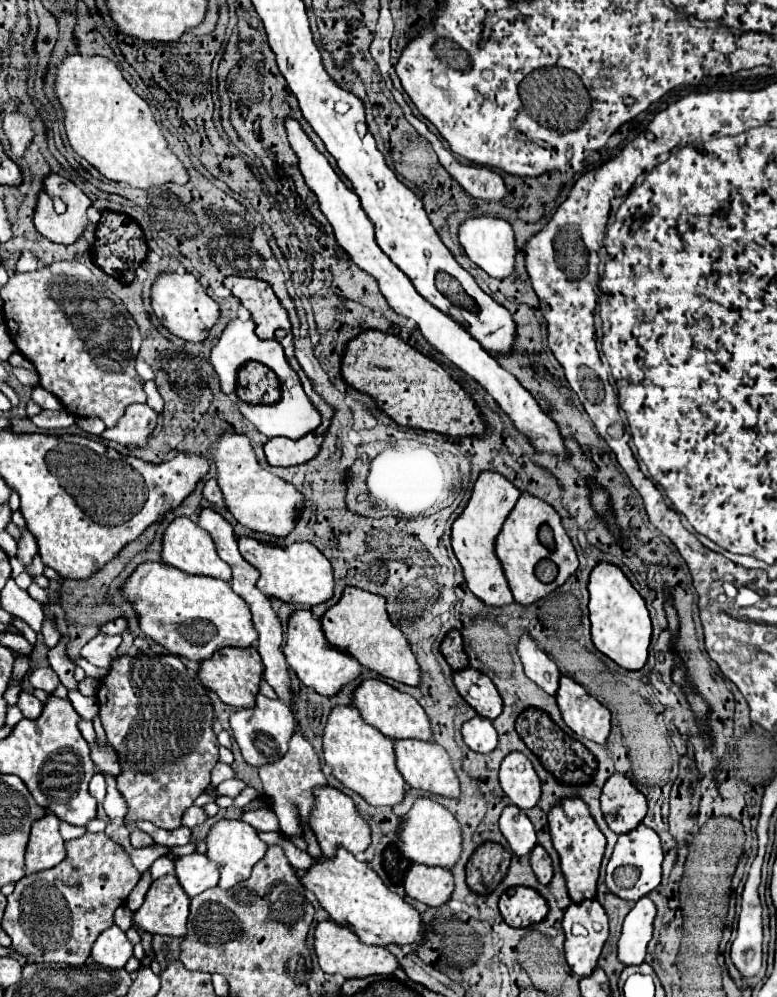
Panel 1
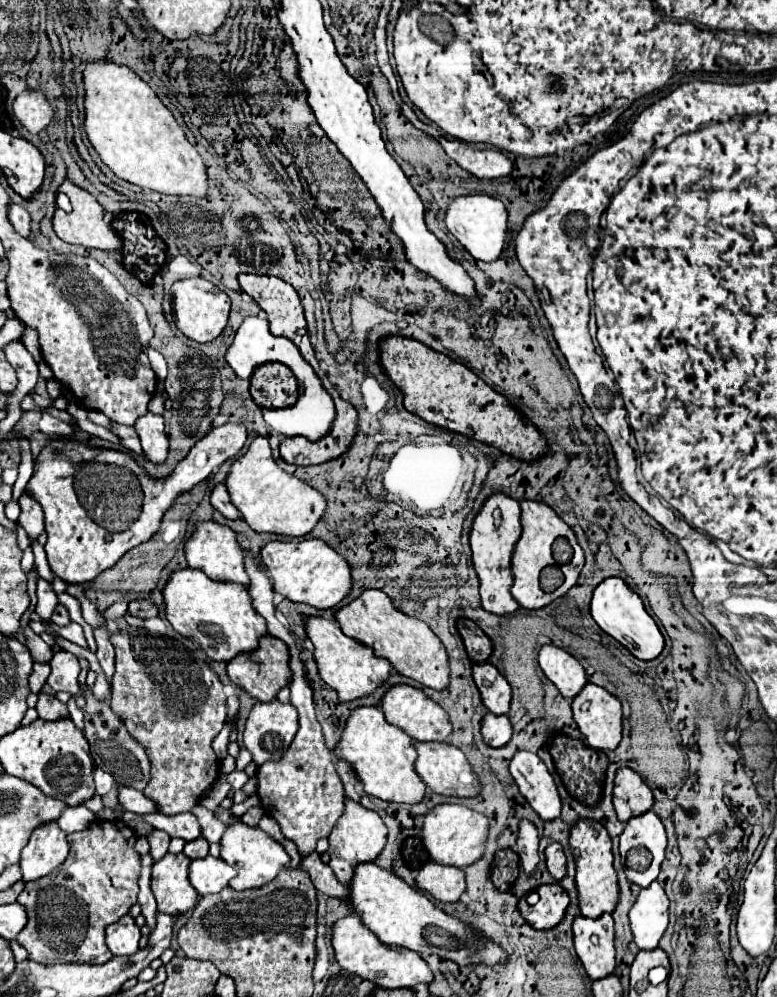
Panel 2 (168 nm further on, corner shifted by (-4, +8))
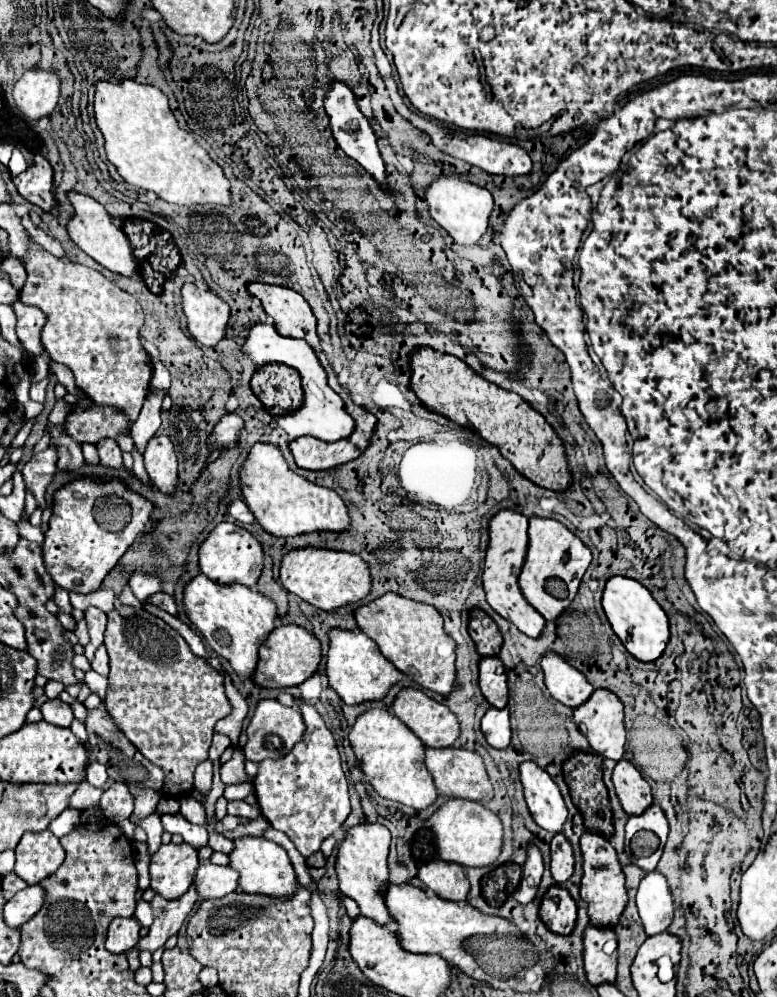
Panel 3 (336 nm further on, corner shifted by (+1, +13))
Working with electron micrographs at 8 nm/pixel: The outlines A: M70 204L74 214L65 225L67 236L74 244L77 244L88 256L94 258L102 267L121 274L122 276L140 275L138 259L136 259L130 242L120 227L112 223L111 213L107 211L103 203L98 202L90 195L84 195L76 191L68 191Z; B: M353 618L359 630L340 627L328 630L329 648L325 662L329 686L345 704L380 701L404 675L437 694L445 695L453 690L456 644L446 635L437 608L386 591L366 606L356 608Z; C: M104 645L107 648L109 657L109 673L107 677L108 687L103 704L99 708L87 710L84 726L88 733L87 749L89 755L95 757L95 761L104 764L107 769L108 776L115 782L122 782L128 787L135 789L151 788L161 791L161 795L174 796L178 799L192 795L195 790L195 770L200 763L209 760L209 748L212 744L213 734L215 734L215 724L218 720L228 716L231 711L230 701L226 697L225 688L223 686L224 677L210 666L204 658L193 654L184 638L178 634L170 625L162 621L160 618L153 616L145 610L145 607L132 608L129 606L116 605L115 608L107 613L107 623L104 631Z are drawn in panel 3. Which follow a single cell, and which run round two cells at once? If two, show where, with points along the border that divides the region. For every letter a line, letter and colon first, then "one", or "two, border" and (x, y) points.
A: one
B: two, border (358, 630), (363, 631), (403, 675)
C: two, border (102, 705), (127, 739), (162, 772), (161, 790)

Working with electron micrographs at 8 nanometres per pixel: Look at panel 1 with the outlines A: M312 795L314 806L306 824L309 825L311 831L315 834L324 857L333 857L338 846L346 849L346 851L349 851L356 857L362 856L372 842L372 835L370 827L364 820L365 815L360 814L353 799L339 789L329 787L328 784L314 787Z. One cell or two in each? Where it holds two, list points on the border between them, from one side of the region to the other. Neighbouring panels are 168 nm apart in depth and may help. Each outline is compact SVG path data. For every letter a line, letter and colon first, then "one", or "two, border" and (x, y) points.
A: one

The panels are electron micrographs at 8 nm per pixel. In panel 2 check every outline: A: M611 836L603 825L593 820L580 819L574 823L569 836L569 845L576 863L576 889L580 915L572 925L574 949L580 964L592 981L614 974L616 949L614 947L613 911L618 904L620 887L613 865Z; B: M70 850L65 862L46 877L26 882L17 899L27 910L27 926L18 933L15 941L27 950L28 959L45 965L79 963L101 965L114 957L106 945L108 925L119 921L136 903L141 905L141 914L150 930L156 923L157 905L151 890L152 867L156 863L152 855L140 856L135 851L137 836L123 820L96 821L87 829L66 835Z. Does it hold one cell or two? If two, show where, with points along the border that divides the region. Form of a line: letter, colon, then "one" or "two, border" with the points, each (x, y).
A: two, border (611, 914), (605, 912), (597, 918), (580, 915)
B: two, border (141, 856), (137, 879), (138, 902)

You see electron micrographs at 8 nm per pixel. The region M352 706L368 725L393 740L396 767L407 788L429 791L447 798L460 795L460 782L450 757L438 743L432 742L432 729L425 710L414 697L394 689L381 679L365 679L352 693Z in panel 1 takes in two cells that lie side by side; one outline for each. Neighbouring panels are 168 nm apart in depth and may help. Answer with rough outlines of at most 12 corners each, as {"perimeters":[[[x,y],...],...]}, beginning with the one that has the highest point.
{"perimeters":[[[365,679],[352,706],[391,739],[432,740],[425,710],[381,679]],[[395,739],[407,788],[460,795],[450,757],[438,743]]]}

